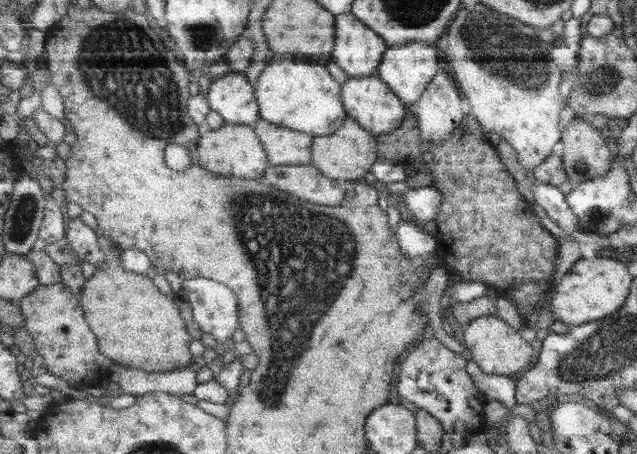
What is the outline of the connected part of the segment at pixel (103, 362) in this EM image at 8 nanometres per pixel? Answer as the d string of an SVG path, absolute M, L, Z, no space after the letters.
M60 281L50 285L41 283L19 303L25 317L25 327L35 339L38 351L44 359L44 369L48 373L71 384L84 379L85 382L91 385L99 385L106 379L110 366L115 361L98 351L99 345L96 334L92 331L88 320L85 318L85 311L81 306L80 298L75 296L64 282Z

